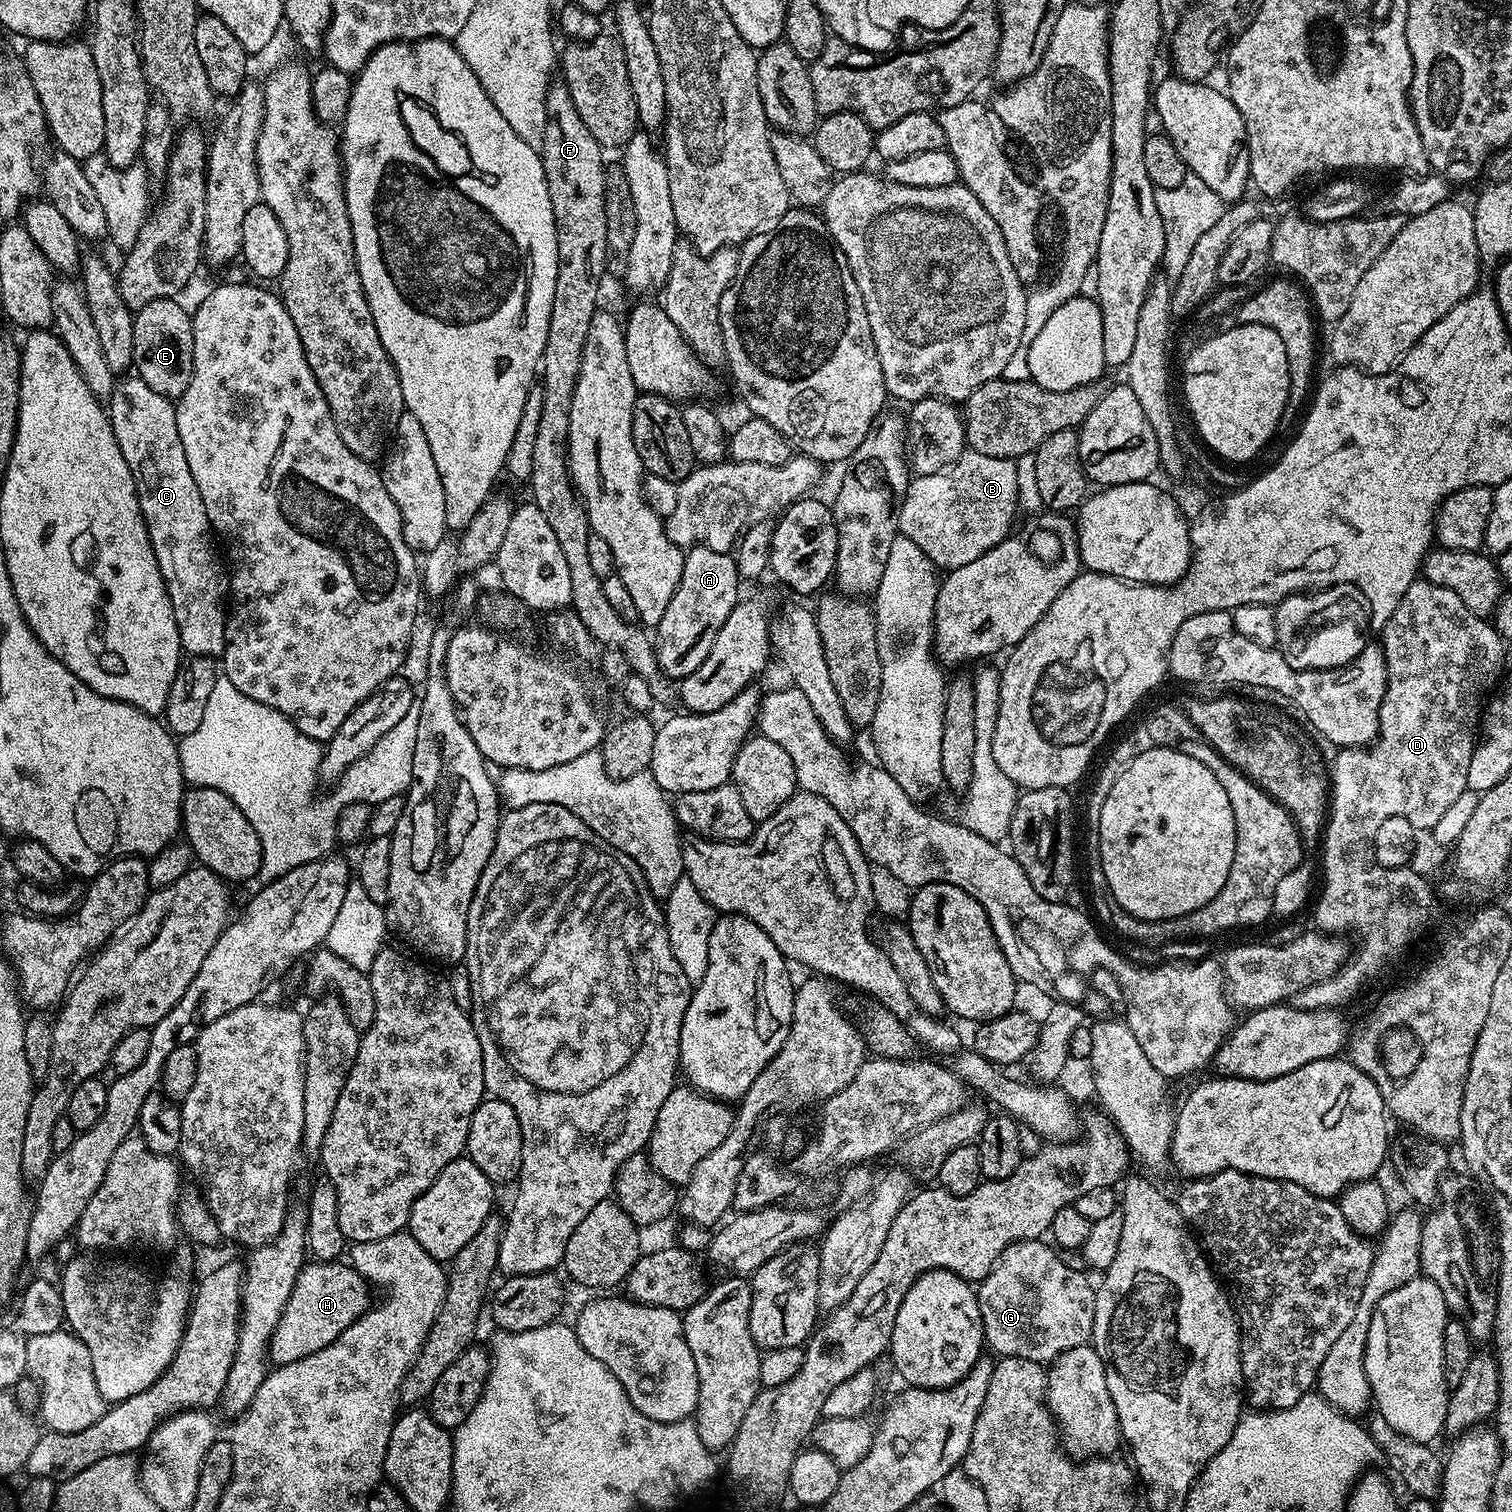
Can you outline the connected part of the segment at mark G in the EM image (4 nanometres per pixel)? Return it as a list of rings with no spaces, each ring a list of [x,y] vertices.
[[[1043,1239],[1006,1246],[976,1288],[987,1347],[997,1357],[1026,1358],[1047,1365],[1058,1354],[1089,1343],[1096,1288],[1086,1277],[1084,1272],[1070,1270],[1067,1259]]]

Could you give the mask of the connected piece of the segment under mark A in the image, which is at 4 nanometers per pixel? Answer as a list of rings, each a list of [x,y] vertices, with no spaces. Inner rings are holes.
[[[710,546],[687,549],[678,590],[674,590],[674,598],[670,598],[670,606],[666,606],[666,614],[662,614],[662,622],[654,628],[658,666],[673,682],[694,674],[694,670],[706,662],[706,654],[710,654],[710,646],[714,646],[714,638],[718,638],[722,622],[730,618],[730,610],[734,610],[741,599],[740,587],[742,581],[736,562],[729,553],[719,552]]]

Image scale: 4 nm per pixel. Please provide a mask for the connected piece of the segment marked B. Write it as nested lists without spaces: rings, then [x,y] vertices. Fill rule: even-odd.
[[[965,450],[960,455],[959,468],[960,472],[945,470],[929,476],[916,476],[909,483],[908,493],[900,511],[899,535],[914,542],[915,546],[926,554],[926,558],[930,558],[930,562],[940,570],[966,566],[966,562],[974,562],[974,558],[982,558],[986,550],[1008,539],[1013,531],[1012,519],[1016,514],[1018,515],[1019,498],[1015,460],[990,458],[986,454]]]

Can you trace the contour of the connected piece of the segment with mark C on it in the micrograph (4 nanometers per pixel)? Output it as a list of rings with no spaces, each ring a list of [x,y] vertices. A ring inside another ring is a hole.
[[[135,374],[124,379],[106,402],[108,421],[112,423],[118,450],[122,450],[122,458],[126,458],[136,480],[148,537],[174,606],[181,649],[188,656],[223,657],[224,627],[228,621],[226,568],[223,563],[216,564],[206,505],[190,475],[182,438],[178,438],[175,403],[150,390]]]

